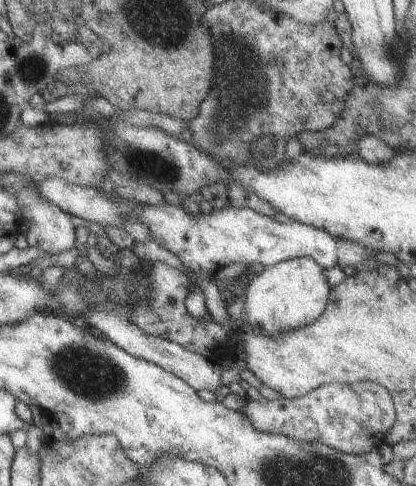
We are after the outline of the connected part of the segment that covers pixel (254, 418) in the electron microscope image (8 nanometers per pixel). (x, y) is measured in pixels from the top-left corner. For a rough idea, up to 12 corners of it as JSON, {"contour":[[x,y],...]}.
{"contour":[[372,381],[246,398],[263,433],[361,455],[385,444],[392,395]]}

